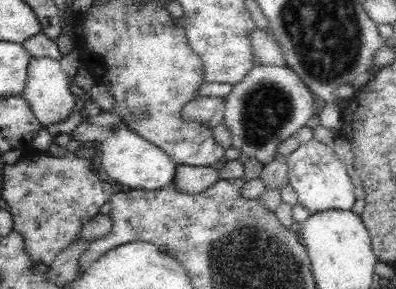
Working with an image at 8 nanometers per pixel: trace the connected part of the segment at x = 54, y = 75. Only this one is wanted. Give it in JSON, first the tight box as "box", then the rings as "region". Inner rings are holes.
{"box":[23,57,76,126],"region":[[[30,57],[23,97],[42,126],[63,121],[76,107],[76,96],[70,92],[71,79],[52,57]]]}

